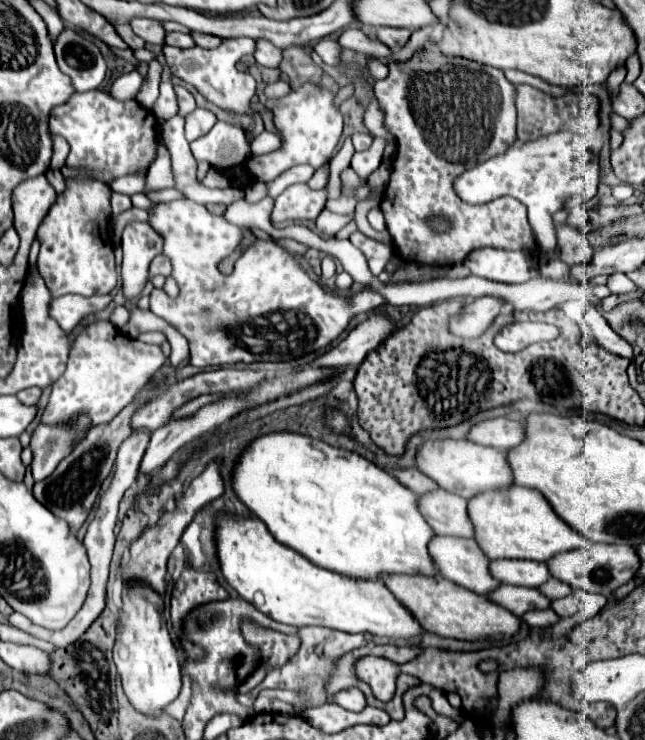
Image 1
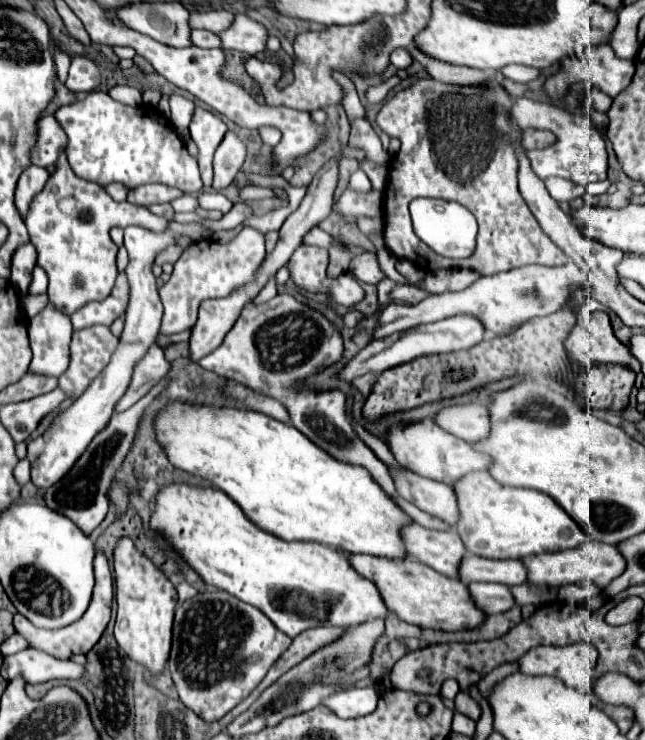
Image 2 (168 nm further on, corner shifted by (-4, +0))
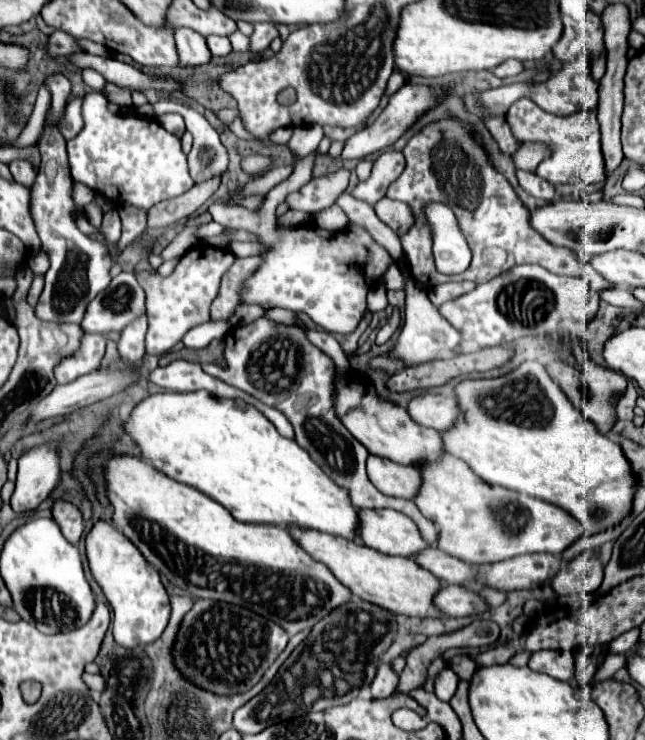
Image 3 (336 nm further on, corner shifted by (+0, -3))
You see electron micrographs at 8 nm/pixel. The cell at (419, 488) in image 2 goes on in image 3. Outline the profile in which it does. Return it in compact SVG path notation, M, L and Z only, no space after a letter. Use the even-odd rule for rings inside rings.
M369 455L367 475L369 475L369 481L381 493L391 497L401 497L401 499L413 499L421 483L421 475L417 467L401 465L377 455Z

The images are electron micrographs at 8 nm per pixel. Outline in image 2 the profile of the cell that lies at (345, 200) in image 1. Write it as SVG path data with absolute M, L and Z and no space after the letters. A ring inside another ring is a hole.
M357 170L351 174L349 178L349 190L355 190L355 192L369 192L371 190L371 182L367 178L367 174L363 170Z

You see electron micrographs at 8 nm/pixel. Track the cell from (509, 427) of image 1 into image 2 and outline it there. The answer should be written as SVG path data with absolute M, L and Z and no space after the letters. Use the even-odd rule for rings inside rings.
M483 404L451 406L437 414L435 422L453 436L467 442L481 442L491 434L489 410Z

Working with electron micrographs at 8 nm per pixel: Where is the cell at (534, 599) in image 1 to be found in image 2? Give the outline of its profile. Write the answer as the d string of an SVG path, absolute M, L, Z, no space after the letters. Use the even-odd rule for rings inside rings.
M471 582L469 592L477 606L485 614L501 614L515 608L515 598L505 584L487 584L487 582Z

